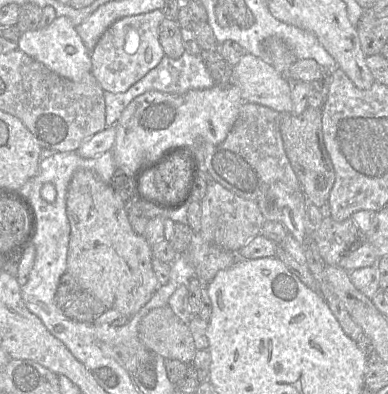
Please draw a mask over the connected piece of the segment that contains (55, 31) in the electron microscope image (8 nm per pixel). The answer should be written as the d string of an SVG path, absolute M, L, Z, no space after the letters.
M57 16L45 28L23 32L17 44L19 50L67 79L80 81L86 73L91 71L91 53L67 16Z

